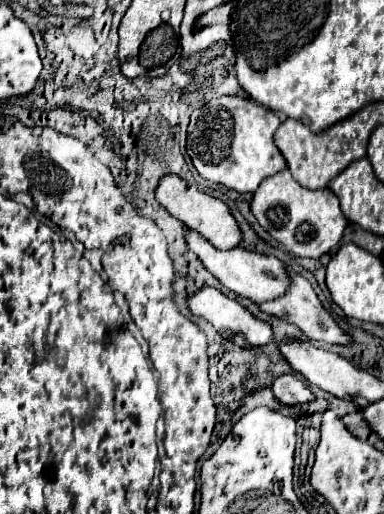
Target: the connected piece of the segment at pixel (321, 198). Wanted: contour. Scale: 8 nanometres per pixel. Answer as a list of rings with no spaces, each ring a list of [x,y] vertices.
[[[288,169],[272,177],[266,177],[260,183],[250,203],[250,211],[258,219],[258,223],[268,231],[268,235],[280,241],[286,251],[298,257],[312,257],[312,259],[318,259],[320,255],[328,253],[342,239],[342,233],[348,225],[346,217],[340,211],[336,195],[328,187],[310,191],[302,187],[290,175]]]

